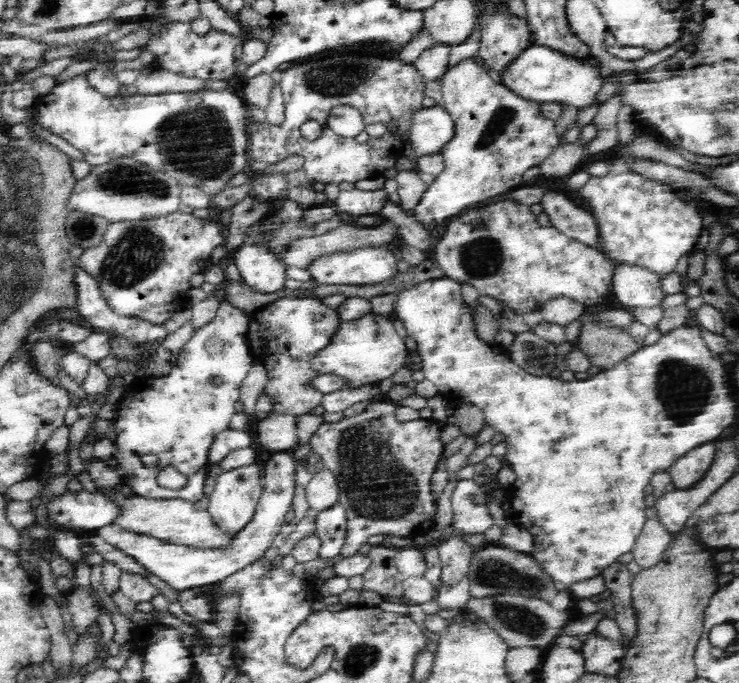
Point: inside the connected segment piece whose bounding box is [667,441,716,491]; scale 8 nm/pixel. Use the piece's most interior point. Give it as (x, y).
(687, 471)

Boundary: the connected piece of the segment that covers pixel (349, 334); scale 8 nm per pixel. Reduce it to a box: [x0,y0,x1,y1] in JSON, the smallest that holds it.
[308,312,409,389]

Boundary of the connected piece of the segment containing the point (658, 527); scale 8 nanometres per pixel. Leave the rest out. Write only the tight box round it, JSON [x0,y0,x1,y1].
[632,519,673,569]

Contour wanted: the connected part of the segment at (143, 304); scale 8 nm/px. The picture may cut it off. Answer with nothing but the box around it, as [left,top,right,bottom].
[75,210,228,324]

